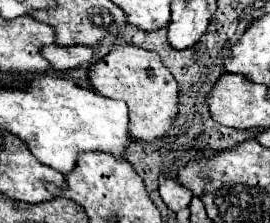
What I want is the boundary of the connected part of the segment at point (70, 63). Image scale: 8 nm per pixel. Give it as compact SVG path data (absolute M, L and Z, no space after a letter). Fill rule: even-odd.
M47 46L43 48L43 56L55 70L71 70L79 66L89 66L93 62L93 48L89 46Z

